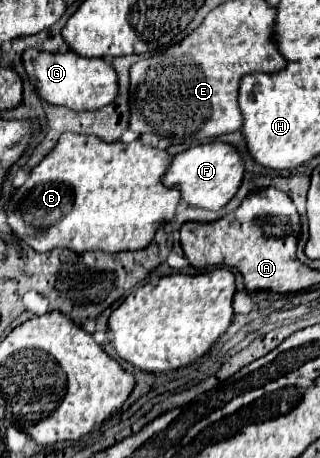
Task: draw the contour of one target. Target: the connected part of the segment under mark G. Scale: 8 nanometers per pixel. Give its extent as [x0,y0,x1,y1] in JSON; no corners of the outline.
[23,49,117,111]

